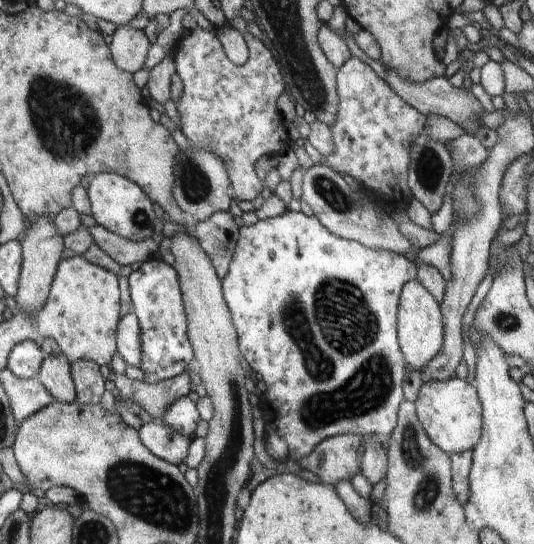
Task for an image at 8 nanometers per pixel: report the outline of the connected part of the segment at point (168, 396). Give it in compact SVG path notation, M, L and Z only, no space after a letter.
M188 370L177 377L156 383L130 380L126 375L118 375L114 383L122 396L136 401L154 421L160 421L168 407L188 396L193 386Z

